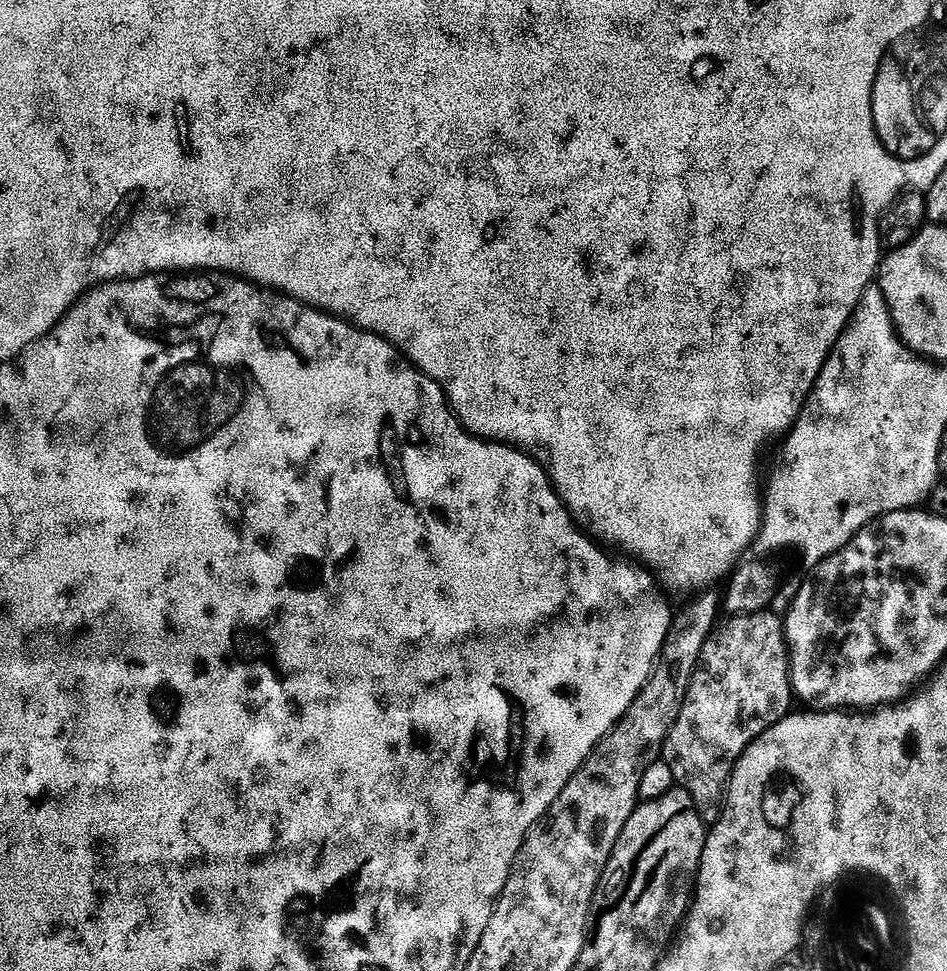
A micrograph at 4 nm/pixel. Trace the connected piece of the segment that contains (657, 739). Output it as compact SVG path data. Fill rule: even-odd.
M660 671L653 675L624 719L600 741L583 769L570 778L566 790L562 790L546 820L560 820L560 824L564 824L564 820L570 819L570 812L576 812L576 816L588 818L588 825L580 828L581 834L588 832L588 836L600 844L604 835L609 833L610 839L618 842L623 828L641 803L642 774L661 759L664 742L669 739L684 705L687 684L684 680L680 680L680 684L672 684L668 678Z

